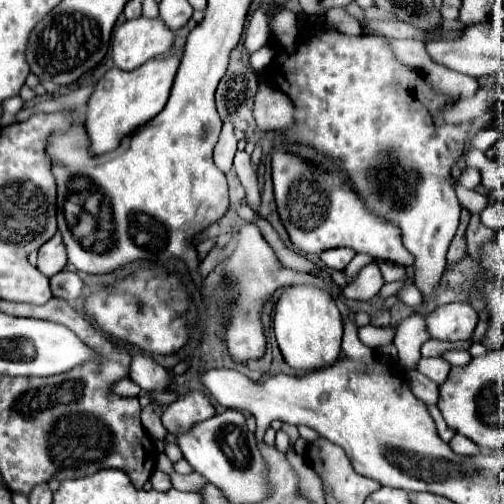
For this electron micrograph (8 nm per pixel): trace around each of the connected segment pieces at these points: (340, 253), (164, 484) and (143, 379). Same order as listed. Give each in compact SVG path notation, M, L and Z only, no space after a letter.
M336 247L336 249L326 249L320 253L320 259L322 263L328 267L328 269L336 269L336 271L344 271L344 267L352 261L352 255L354 251L348 249L348 247Z
M155 469L149 479L152 484L152 488L164 492L172 488L172 483L168 475L159 469Z
M132 351L128 377L148 393L162 391L166 387L166 383L170 381L168 371L142 351Z

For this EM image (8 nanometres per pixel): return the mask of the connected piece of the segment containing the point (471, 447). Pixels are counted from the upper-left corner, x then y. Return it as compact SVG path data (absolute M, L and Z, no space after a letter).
M454 435L452 441L450 441L450 447L458 455L478 455L480 453L480 447L474 445L474 441L470 441L468 437L462 437L462 435Z

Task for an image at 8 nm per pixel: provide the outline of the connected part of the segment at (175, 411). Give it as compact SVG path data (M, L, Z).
M186 391L174 403L162 409L162 425L170 435L178 435L182 429L212 417L214 405L202 391Z

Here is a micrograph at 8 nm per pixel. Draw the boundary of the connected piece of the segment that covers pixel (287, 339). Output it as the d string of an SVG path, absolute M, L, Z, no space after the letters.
M288 285L274 305L274 335L286 363L294 369L308 371L332 365L340 355L342 319L334 297L316 285Z

